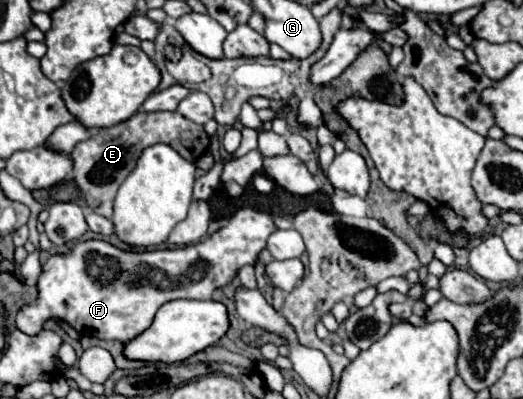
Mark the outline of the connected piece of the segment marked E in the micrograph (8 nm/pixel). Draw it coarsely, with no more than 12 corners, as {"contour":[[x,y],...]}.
{"contour":[[138,111],[72,149],[74,181],[112,217],[118,187],[144,147],[166,143],[196,163],[202,125],[176,111]]}

